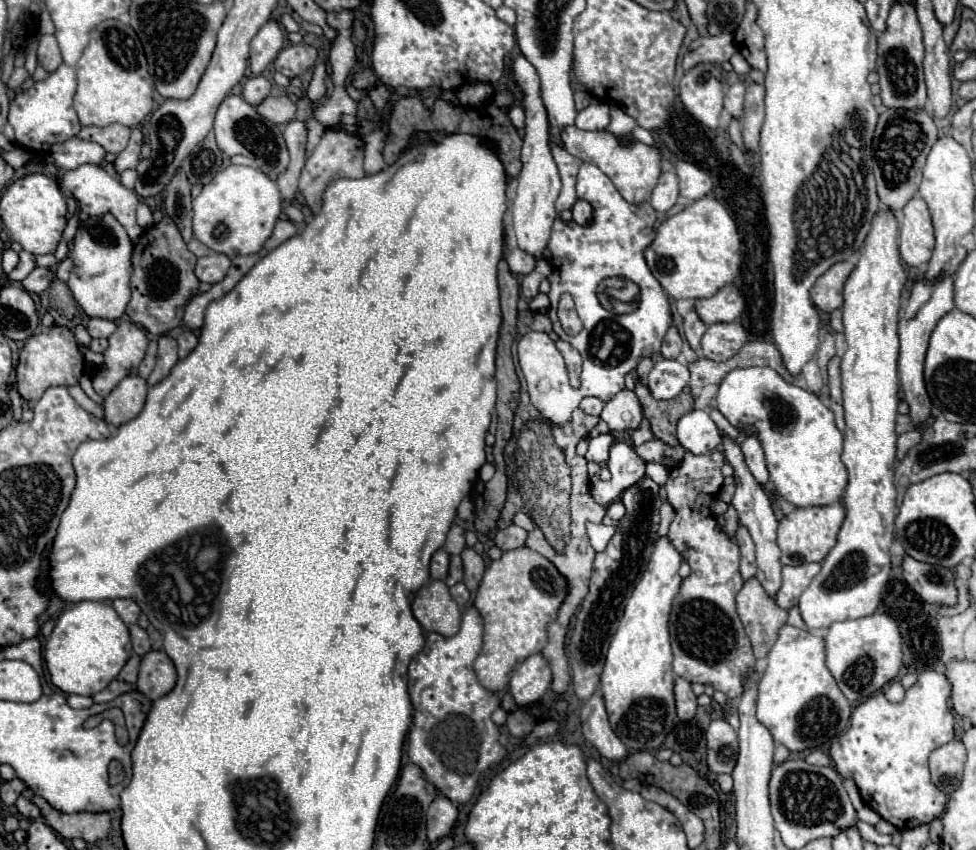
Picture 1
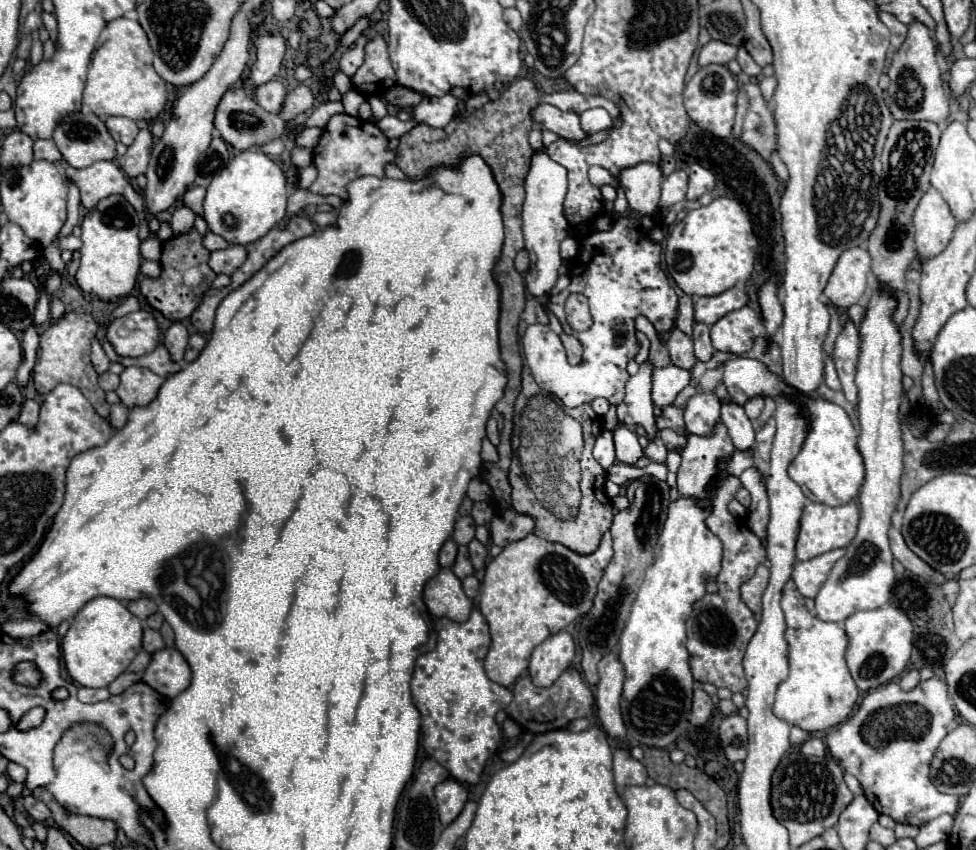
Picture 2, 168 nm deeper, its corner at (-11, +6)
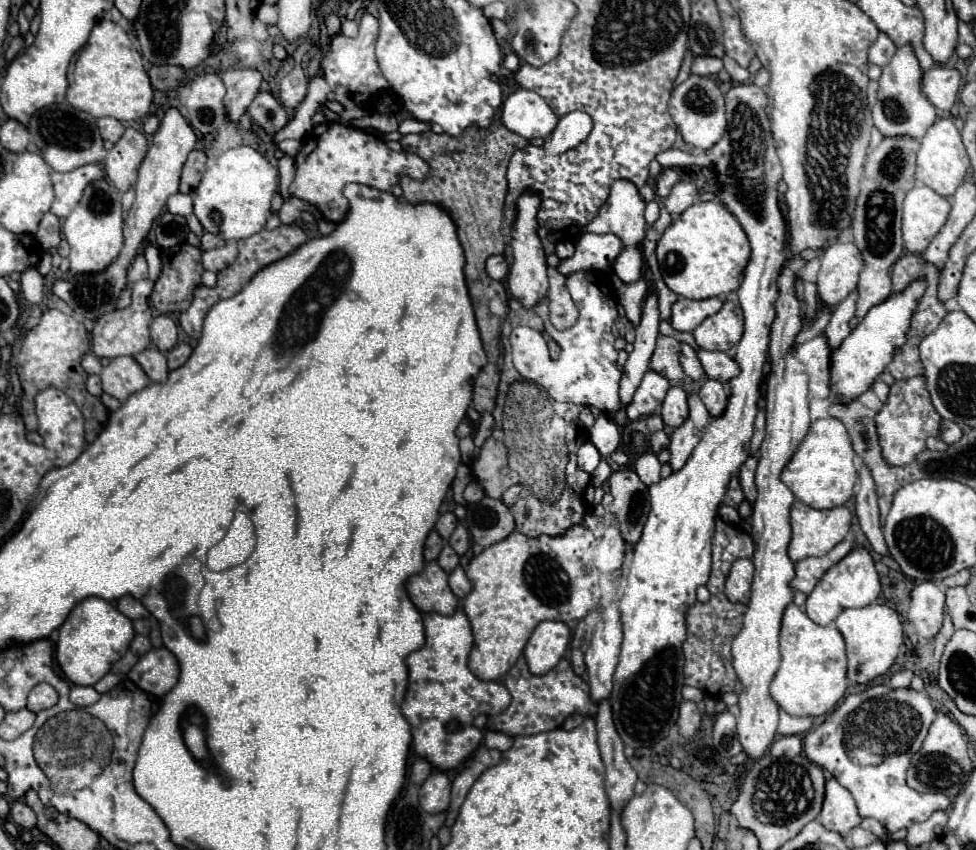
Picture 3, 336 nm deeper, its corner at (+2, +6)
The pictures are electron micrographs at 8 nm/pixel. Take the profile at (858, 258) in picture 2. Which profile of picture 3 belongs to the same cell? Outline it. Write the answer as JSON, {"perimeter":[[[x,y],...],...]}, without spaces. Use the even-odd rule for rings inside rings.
{"perimeter":[[[833,243],[825,249],[817,275],[821,301],[829,307],[841,303],[857,287],[863,265],[861,251],[853,243]]]}

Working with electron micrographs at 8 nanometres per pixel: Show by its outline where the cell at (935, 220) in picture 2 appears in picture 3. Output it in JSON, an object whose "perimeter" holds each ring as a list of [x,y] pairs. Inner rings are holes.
{"perimeter":[[[915,185],[903,201],[903,243],[909,253],[923,253],[945,225],[951,203],[925,185]]]}

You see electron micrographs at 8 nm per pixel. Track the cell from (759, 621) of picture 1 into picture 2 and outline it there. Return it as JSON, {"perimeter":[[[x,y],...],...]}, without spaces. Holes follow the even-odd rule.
{"perimeter":[[[758,565],[754,577],[742,585],[742,601],[756,615],[756,619],[760,619],[762,595],[764,595],[764,589],[768,587],[768,579],[770,579],[770,569],[766,565]]]}

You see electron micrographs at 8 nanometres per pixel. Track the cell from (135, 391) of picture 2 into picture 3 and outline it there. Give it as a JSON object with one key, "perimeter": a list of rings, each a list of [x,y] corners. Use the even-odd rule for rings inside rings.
{"perimeter":[[[113,357],[101,371],[103,391],[119,401],[125,401],[131,393],[141,391],[149,385],[145,371],[133,357]]]}

